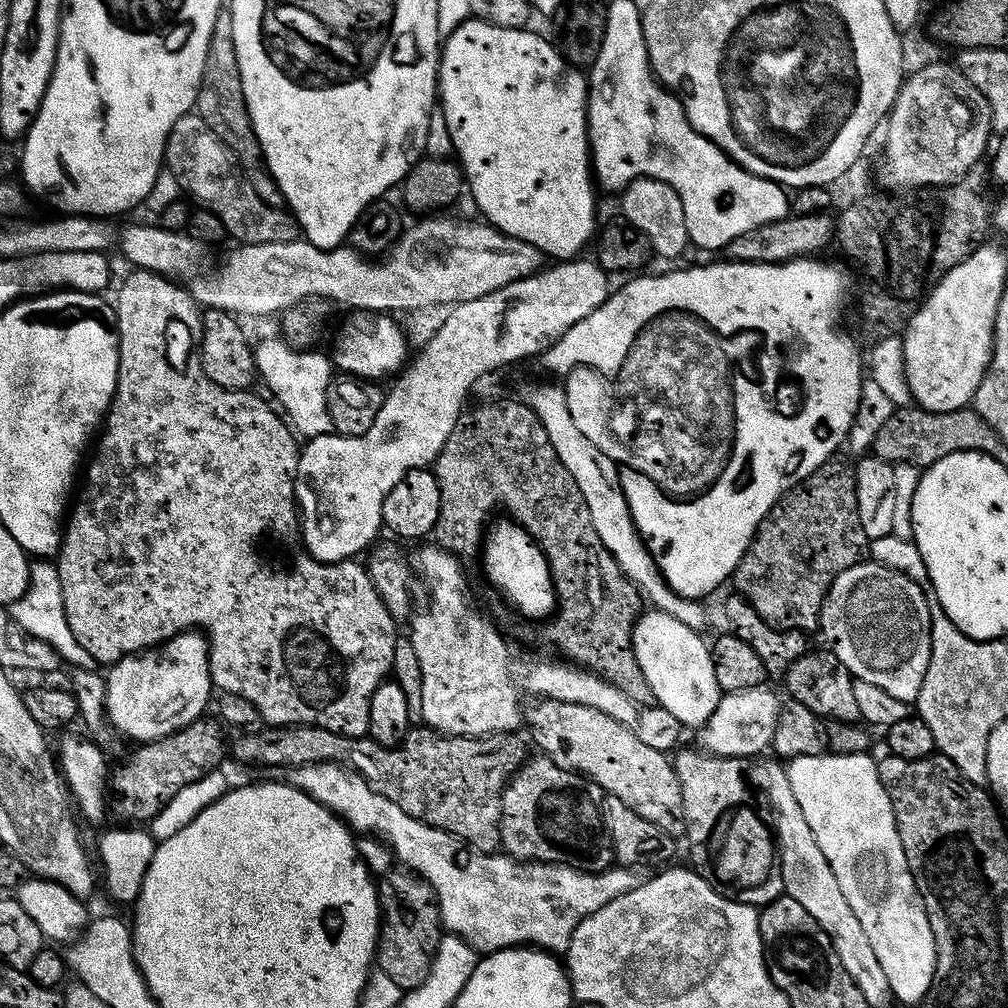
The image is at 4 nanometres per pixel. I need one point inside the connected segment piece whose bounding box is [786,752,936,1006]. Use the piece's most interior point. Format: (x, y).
(847, 808)

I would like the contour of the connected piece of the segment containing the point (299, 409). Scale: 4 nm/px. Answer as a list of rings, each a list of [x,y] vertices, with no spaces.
[[[280,338],[264,340],[260,345],[257,343],[254,351],[259,379],[261,381],[264,379],[265,386],[276,395],[275,403],[279,405],[283,415],[290,421],[291,427],[301,437],[304,435],[304,438],[329,435],[332,432],[332,423],[328,413],[328,389],[334,379],[334,365],[331,359],[325,353],[323,356],[322,353],[316,352],[317,350],[297,350]]]

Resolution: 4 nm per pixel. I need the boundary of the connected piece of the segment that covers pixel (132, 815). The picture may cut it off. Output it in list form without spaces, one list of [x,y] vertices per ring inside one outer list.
[[[208,719],[190,722],[174,734],[166,734],[166,738],[141,743],[137,747],[140,749],[125,764],[117,768],[115,765],[110,776],[110,788],[113,793],[116,791],[118,815],[125,816],[128,822],[152,821],[184,786],[221,767],[224,756],[226,760],[226,740],[224,744],[221,725],[215,719]]]

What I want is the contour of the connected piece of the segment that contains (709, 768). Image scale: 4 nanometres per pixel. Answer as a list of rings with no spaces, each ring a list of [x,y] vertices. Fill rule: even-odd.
[[[681,747],[674,756],[674,767],[676,769],[676,777],[682,786],[682,810],[684,811],[684,836],[688,840],[688,852],[692,855],[690,861],[691,867],[695,870],[704,881],[711,882],[710,872],[704,872],[704,838],[708,828],[712,826],[714,818],[720,812],[726,812],[726,806],[738,800],[757,800],[757,793],[754,791],[753,785],[750,783],[749,777],[746,775],[746,768],[744,772],[745,761],[738,756],[713,756],[711,754],[701,754],[695,747],[684,748]]]

